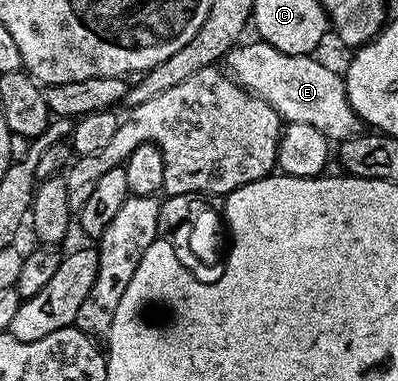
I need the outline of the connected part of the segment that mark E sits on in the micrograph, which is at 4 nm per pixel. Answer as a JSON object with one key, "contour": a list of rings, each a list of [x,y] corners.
{"contour":[[[253,41],[246,46],[246,82],[244,81],[244,84],[250,93],[263,98],[286,122],[312,124],[312,128],[316,128],[330,139],[331,143],[345,143],[359,133],[360,119],[357,112],[350,107],[350,101],[346,95],[346,83],[339,71],[337,74],[336,71],[329,70],[324,63],[317,62],[317,57],[309,54],[285,54],[272,48],[266,42]]]}

